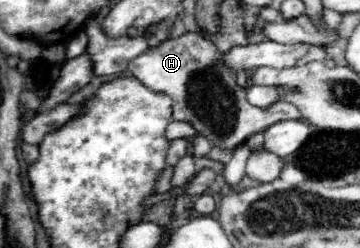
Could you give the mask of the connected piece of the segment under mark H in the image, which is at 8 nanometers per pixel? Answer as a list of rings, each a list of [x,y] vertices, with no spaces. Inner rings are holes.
[[[185,33],[185,35],[177,37],[177,39],[167,39],[167,41],[159,43],[159,45],[155,45],[155,47],[149,47],[145,53],[137,55],[137,59],[129,61],[127,71],[133,77],[137,77],[141,83],[145,83],[149,89],[165,91],[165,93],[171,95],[171,99],[173,99],[173,119],[175,121],[191,123],[209,141],[221,143],[225,149],[235,149],[237,145],[247,141],[257,131],[263,131],[263,129],[267,129],[269,125],[273,125],[273,123],[277,123],[281,119],[303,119],[299,109],[293,107],[293,103],[289,103],[289,101],[279,101],[269,109],[253,107],[245,99],[245,87],[237,85],[235,73],[229,71],[229,67],[225,67],[225,63],[221,63],[221,55],[223,53],[215,47],[215,43],[211,39],[207,39],[203,33]]]

